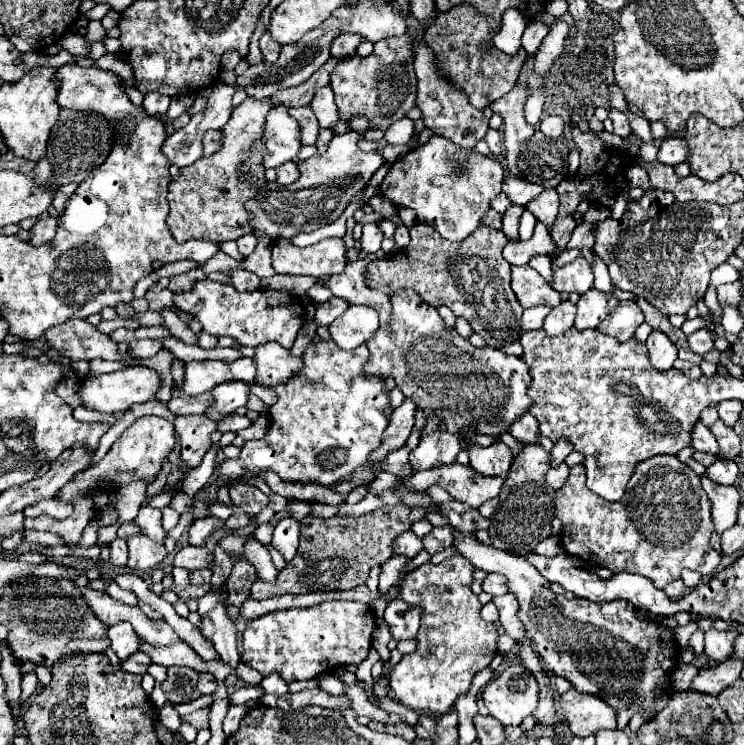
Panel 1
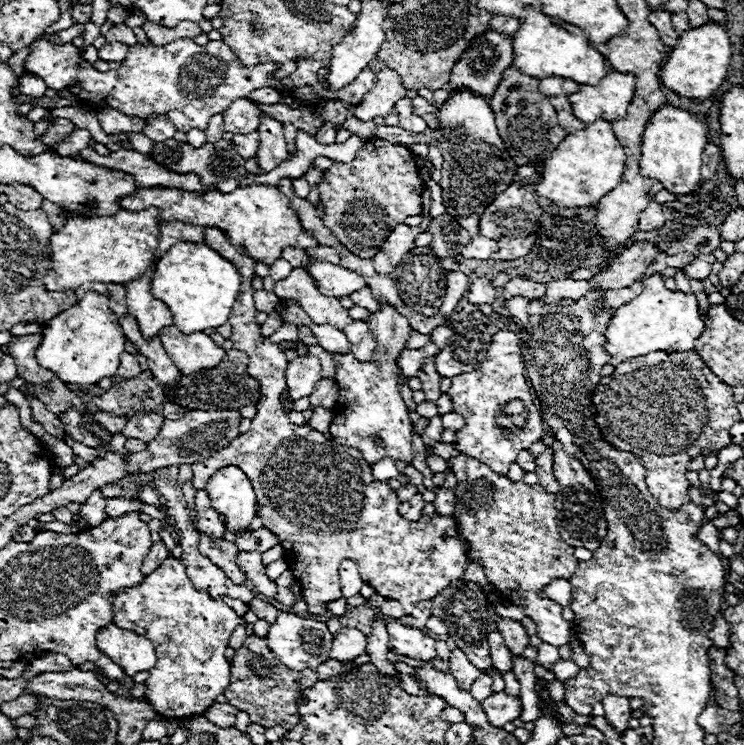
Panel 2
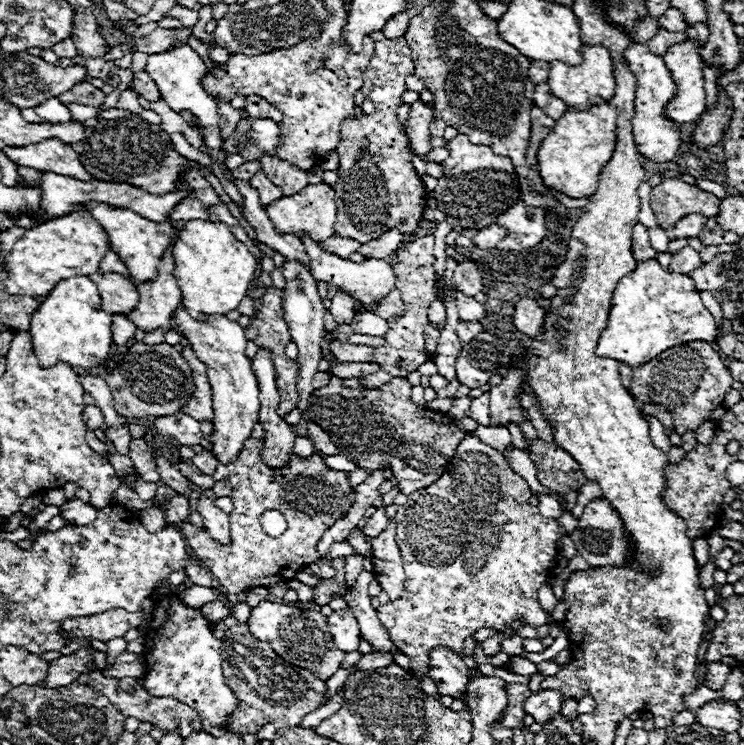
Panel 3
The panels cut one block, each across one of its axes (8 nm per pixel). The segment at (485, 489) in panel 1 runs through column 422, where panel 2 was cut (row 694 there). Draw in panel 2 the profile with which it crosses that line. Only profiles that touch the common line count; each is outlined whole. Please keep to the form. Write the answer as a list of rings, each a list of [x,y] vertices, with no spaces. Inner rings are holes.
[[[480,674],[478,680],[472,684],[470,688],[470,694],[476,698],[476,700],[486,700],[490,694],[492,694],[492,678],[488,674]]]

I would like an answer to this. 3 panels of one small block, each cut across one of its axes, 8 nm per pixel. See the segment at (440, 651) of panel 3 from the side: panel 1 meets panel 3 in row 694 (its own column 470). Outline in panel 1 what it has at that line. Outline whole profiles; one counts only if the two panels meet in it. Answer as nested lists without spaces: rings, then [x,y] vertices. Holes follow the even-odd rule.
[[[466,440],[468,444],[468,454],[470,454],[470,466],[484,474],[484,476],[506,476],[512,464],[512,452],[506,444],[502,442],[494,442],[488,448],[482,448],[470,440]]]

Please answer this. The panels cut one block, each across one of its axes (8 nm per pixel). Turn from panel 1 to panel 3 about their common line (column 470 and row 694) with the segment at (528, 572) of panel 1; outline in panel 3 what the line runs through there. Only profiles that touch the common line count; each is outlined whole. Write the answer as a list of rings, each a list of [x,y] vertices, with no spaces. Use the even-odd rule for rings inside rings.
[[[544,690],[544,692],[534,692],[526,700],[524,710],[538,724],[544,724],[544,722],[552,720],[556,714],[560,714],[562,704],[564,704],[564,696],[558,690]]]

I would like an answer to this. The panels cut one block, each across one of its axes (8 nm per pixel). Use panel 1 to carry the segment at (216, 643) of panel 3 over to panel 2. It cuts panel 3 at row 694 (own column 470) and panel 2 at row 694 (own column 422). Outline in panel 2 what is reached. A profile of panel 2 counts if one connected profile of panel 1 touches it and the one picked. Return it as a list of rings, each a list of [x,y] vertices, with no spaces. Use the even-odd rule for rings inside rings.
[[[166,558],[160,568],[146,576],[144,584],[118,594],[112,606],[116,626],[134,630],[154,644],[158,662],[144,682],[144,696],[158,714],[164,718],[200,716],[216,702],[216,696],[224,694],[230,684],[230,664],[224,652],[240,616],[220,598],[196,590],[182,560]]]

